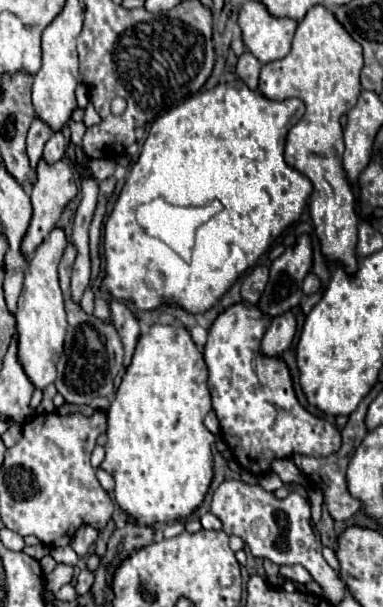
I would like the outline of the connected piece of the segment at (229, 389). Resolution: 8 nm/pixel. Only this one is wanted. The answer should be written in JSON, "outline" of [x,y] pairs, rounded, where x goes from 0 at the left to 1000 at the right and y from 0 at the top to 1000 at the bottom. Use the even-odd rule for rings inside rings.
{"outline":[[[632,498],[611,501],[559,527],[533,570],[543,639],[580,702],[580,722],[627,768],[663,784],[700,781],[710,758],[757,755],[762,748],[841,755],[883,745],[893,731],[888,708],[872,699],[815,685],[783,669],[752,603],[731,590],[695,590],[679,580],[679,560],[700,534],[705,524],[674,507],[642,507]]]}

